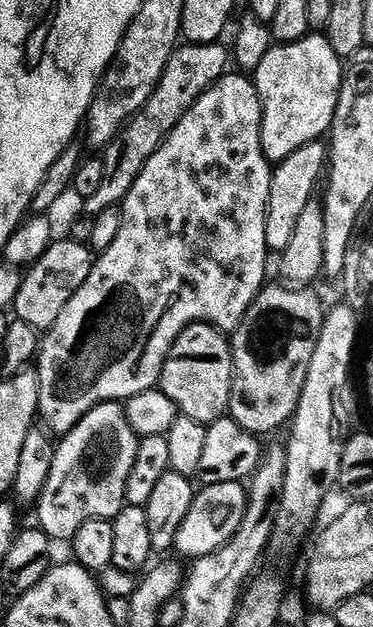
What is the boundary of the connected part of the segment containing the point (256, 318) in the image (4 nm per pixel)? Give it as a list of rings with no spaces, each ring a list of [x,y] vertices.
[[[272,283],[265,284],[264,288],[260,290],[259,295],[254,299],[254,303],[246,311],[244,322],[237,327],[231,334],[230,344],[232,347],[232,367],[234,370],[234,380],[232,383],[232,401],[228,405],[228,413],[233,421],[238,423],[238,427],[245,429],[247,433],[254,433],[257,435],[265,435],[264,433],[272,433],[275,429],[280,429],[289,424],[292,416],[296,413],[298,403],[302,399],[302,391],[306,387],[306,375],[310,371],[310,359],[314,359],[314,351],[318,347],[318,339],[320,332],[324,326],[324,314],[326,312],[326,305],[320,302],[320,297],[308,287],[289,287],[287,284],[279,283],[280,285],[272,285]]]

